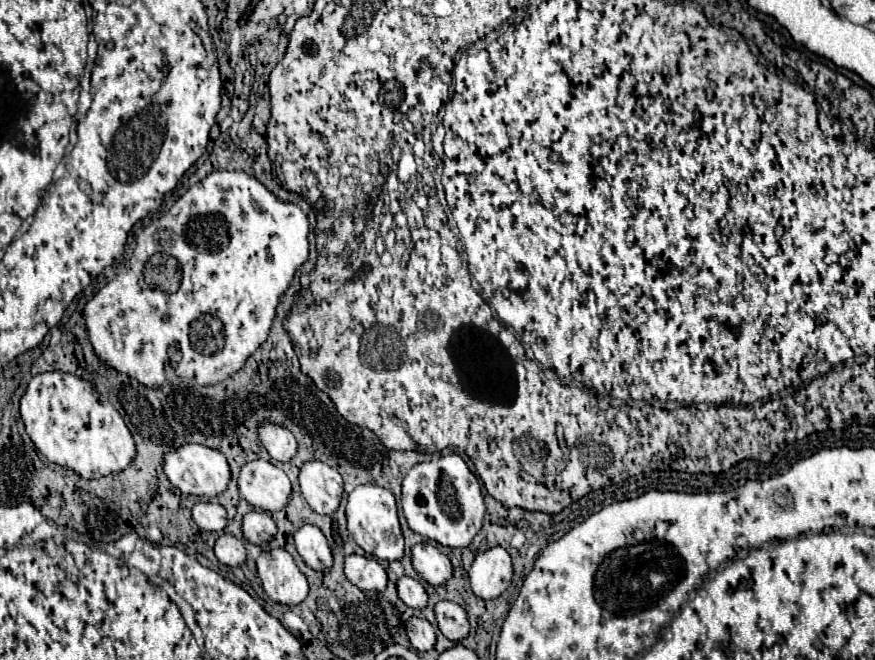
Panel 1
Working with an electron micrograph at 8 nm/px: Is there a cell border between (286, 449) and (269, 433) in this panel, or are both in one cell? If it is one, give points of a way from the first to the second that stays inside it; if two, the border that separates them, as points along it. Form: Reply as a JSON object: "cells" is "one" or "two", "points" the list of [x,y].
{"cells":"one","points":[[278,441]]}

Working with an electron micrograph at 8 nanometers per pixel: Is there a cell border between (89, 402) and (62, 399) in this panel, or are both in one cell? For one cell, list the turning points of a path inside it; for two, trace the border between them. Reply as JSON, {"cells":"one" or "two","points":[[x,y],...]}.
{"cells":"one","points":[[76,401]]}

